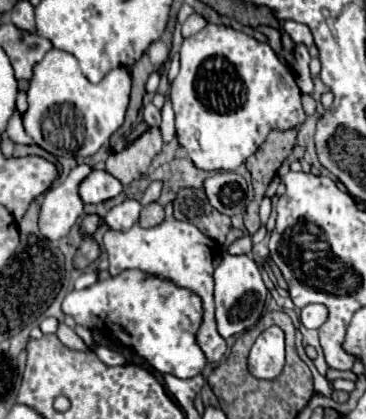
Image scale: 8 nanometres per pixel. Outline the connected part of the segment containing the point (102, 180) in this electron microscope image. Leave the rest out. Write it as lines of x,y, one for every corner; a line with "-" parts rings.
93,169
81,183
79,183
79,197
83,203
101,203
121,193
123,185
119,179
109,175
107,171

